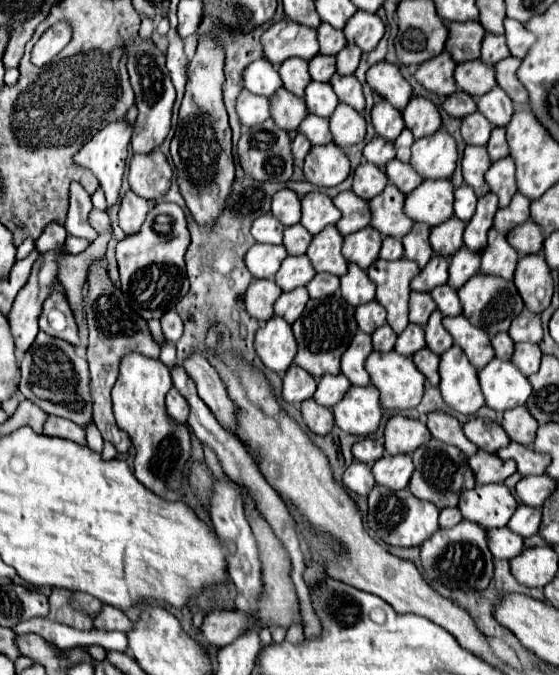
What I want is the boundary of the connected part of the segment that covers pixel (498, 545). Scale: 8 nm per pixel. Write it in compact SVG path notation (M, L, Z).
M507 527L487 529L487 541L495 559L513 559L523 551L523 537Z

